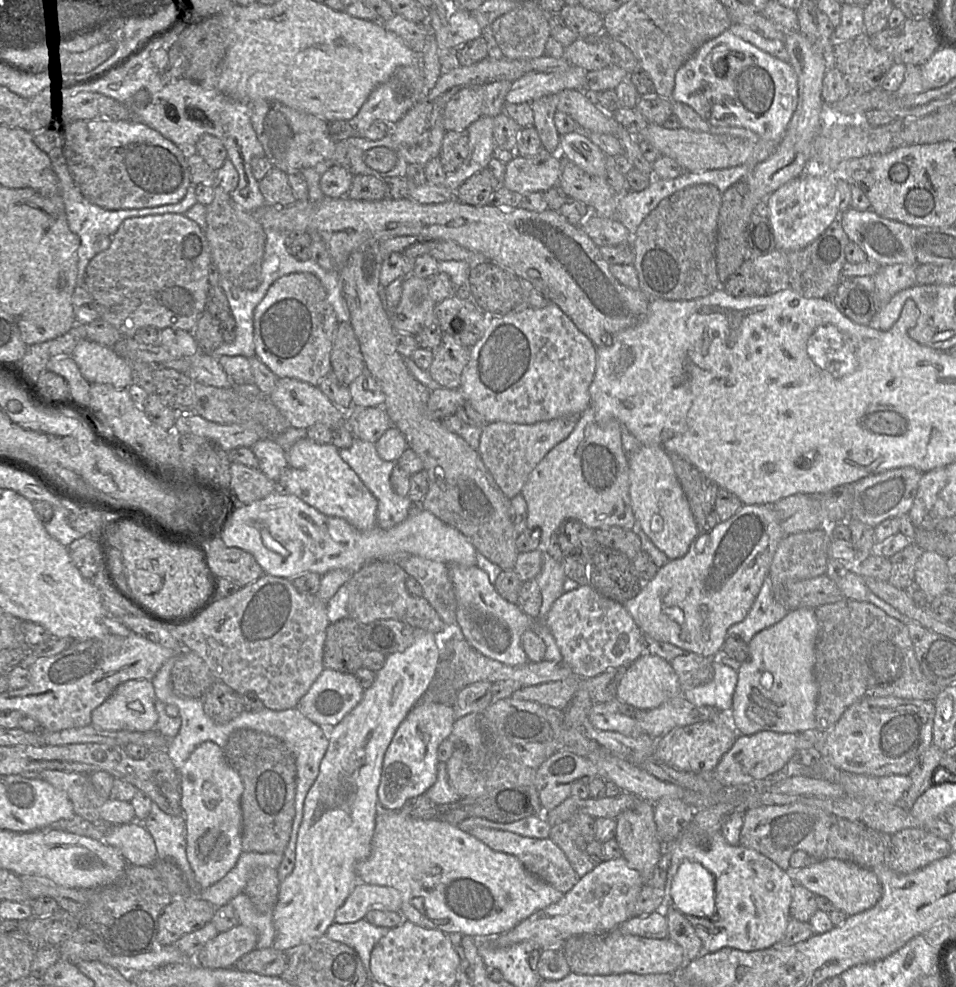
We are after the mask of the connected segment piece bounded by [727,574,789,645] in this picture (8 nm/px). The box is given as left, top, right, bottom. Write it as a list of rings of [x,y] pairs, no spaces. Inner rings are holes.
[[[768,574],[747,616],[741,622],[730,626],[727,636],[738,635],[748,645],[756,633],[780,622],[788,612],[774,599],[772,580]]]

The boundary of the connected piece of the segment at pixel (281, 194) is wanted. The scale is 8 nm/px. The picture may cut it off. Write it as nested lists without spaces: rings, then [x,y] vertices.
[[[273,168],[259,181],[259,189],[267,206],[285,207],[296,202],[288,174],[280,169]]]

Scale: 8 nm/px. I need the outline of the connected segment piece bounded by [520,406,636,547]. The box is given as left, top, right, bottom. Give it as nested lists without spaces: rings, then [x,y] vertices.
[[[589,406],[580,415],[572,433],[552,448],[532,470],[520,494],[527,503],[525,531],[537,537],[541,547],[547,546],[550,537],[557,533],[562,522],[568,519],[578,520],[593,530],[615,526],[636,530],[636,519],[629,495],[628,456],[621,442],[621,424],[616,420],[599,424],[593,408]]]

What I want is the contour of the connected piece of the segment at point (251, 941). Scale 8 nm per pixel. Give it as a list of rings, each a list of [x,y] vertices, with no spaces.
[[[238,925],[209,940],[195,956],[195,962],[207,969],[229,969],[244,955],[256,949],[257,934]]]

